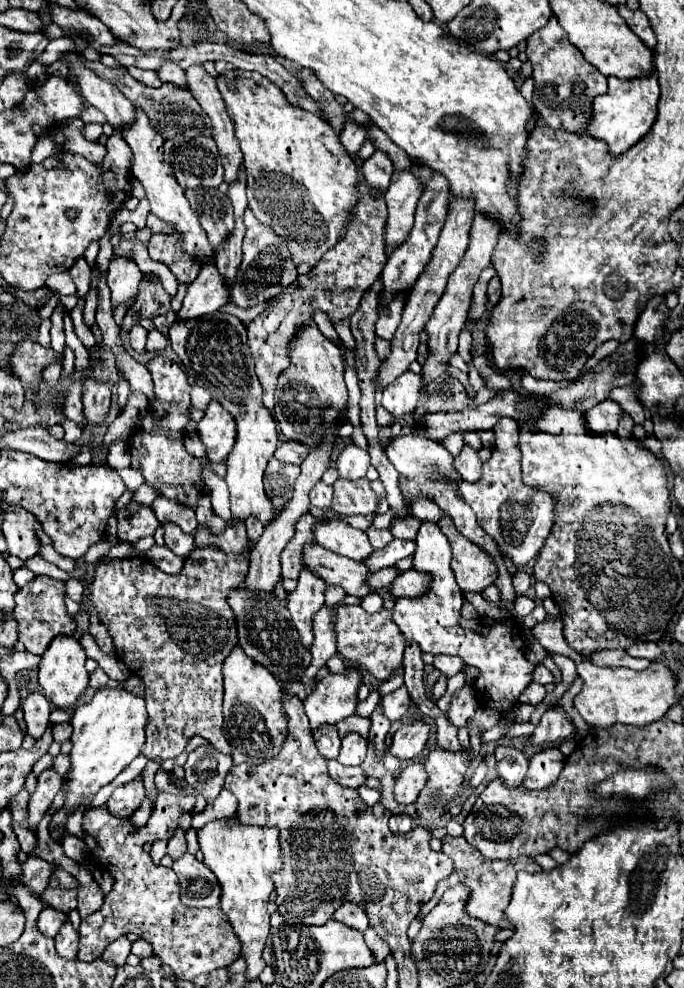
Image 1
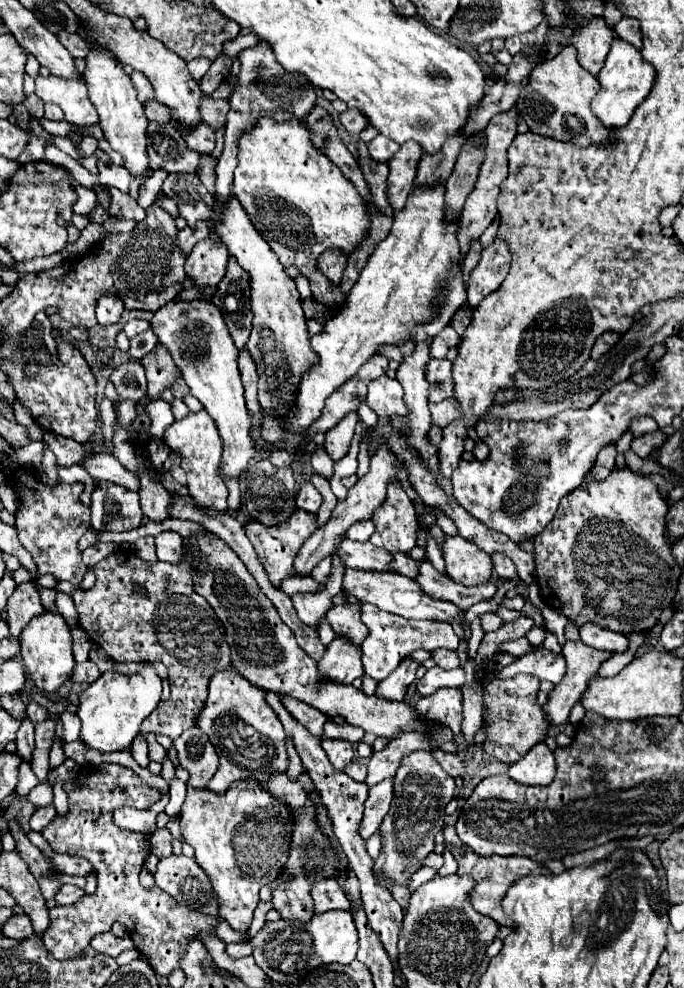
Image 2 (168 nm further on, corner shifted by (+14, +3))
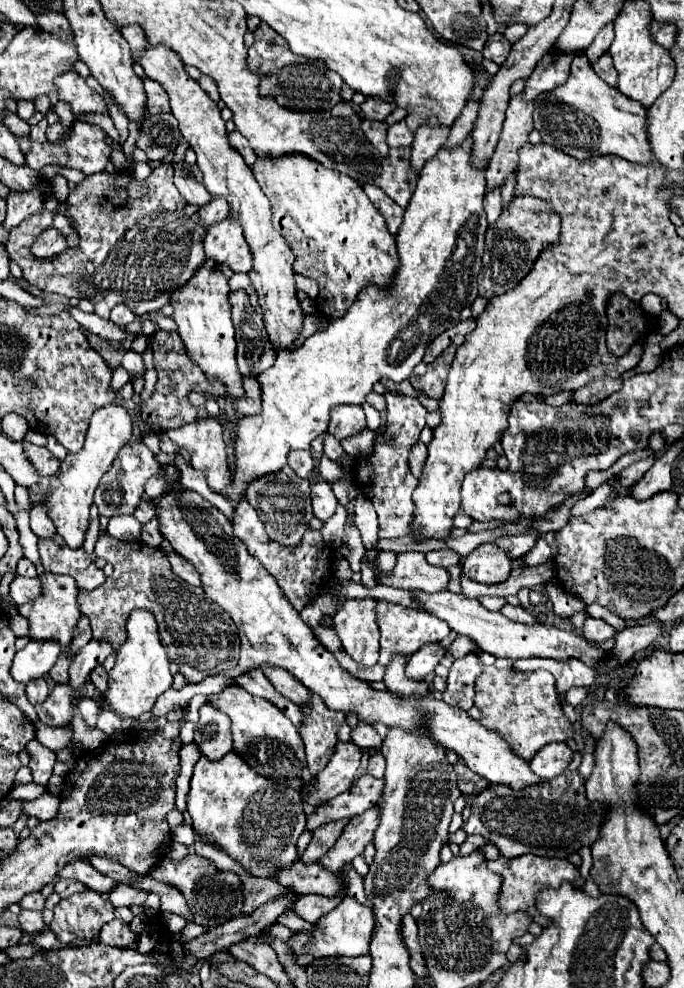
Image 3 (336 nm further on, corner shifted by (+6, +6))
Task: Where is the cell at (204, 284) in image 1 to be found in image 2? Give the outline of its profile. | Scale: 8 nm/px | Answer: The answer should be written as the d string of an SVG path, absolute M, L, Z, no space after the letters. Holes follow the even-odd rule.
M210 239L200 241L186 259L186 277L194 283L196 289L216 287L226 273L230 253L224 243L210 243Z

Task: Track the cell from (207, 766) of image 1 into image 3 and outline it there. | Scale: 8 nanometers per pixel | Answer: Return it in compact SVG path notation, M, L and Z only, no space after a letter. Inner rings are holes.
M212 704L200 706L200 720L196 724L194 740L200 746L202 754L210 760L220 760L226 752L232 750L232 732L230 718L216 710Z

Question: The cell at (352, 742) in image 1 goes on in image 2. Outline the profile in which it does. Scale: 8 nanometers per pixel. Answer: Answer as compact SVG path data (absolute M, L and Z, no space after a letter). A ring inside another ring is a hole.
M322 739L322 749L326 751L330 763L332 763L336 769L344 769L344 765L354 759L354 745L352 745L350 741Z

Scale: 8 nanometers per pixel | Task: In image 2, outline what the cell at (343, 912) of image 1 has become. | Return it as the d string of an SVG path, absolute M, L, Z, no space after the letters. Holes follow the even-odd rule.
M336 879L320 881L312 887L312 899L316 905L316 913L326 913L334 909L350 911L350 901L344 895L344 889L338 885Z

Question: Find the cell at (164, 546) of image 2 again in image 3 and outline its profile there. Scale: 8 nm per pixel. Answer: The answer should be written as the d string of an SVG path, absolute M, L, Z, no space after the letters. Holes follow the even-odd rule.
M170 552L168 560L170 560L172 570L174 570L176 576L180 576L184 582L188 582L192 586L202 586L200 574L196 572L196 568L188 560L182 560L182 556L176 556L176 552Z

